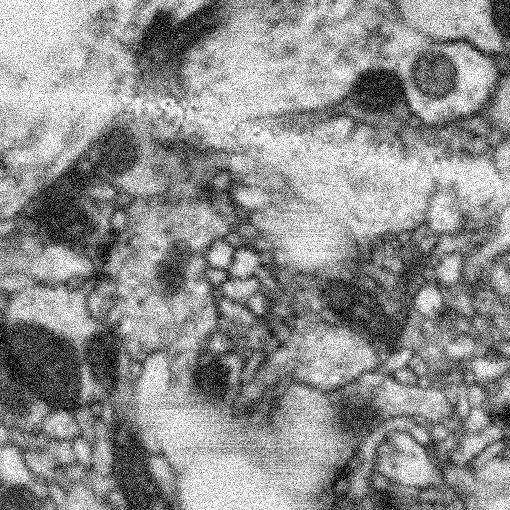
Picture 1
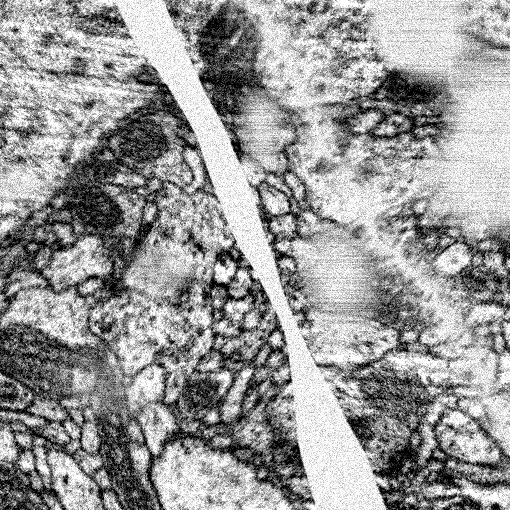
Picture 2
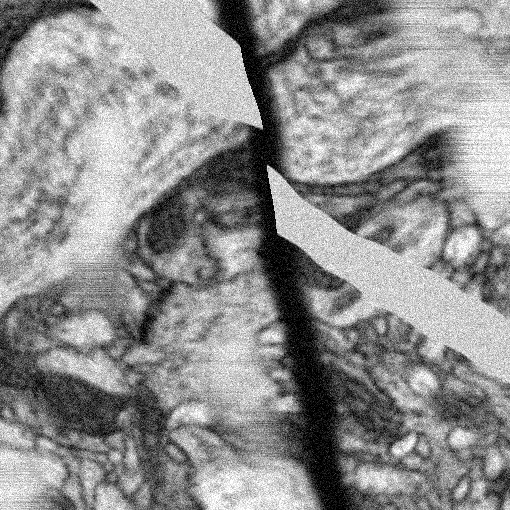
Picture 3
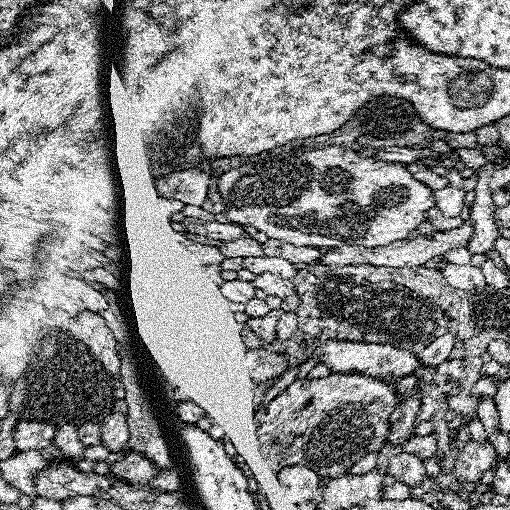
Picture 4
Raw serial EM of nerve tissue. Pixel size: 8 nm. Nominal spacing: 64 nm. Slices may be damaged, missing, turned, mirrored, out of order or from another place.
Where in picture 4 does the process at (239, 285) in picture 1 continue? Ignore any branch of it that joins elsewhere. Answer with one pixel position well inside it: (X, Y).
(265, 327)

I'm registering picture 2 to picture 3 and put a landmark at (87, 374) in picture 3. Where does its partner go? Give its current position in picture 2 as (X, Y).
(45, 317)

